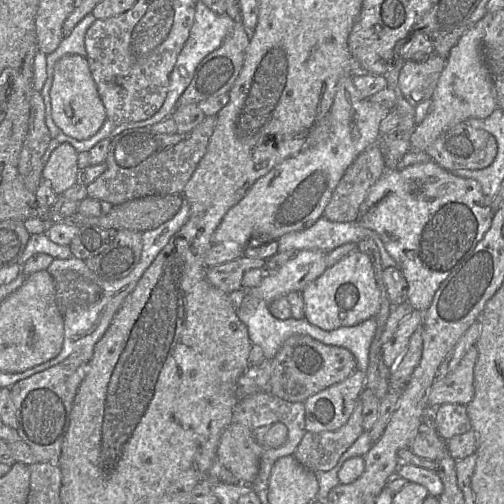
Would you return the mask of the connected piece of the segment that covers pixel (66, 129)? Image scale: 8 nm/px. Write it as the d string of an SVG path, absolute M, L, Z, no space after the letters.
M71 54L63 56L56 62L50 99L54 123L62 133L76 140L82 141L92 137L107 119L86 57Z

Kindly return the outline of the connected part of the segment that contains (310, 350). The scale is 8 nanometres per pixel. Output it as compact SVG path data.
M295 334L284 341L273 358L268 391L289 402L303 402L311 395L339 383L356 370L353 354L344 347L325 345L308 336Z

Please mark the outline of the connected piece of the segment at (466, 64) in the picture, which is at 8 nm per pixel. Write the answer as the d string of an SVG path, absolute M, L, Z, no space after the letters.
M474 24L450 50L430 109L410 137L411 150L424 152L445 130L472 118L485 119L498 107L493 81L483 57L483 38L483 29Z

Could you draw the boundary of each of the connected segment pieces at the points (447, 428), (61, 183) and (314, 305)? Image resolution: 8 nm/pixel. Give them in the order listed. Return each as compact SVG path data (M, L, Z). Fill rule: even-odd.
M446 403L433 410L432 424L438 435L448 441L472 429L466 405Z
M62 143L52 153L42 170L42 178L50 183L56 195L76 184L81 154L68 143Z
M357 249L328 267L318 278L301 291L304 318L323 330L353 326L374 318L380 307L380 291L375 281L369 257Z

